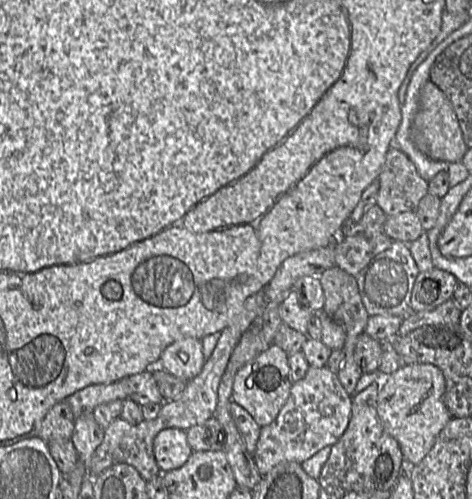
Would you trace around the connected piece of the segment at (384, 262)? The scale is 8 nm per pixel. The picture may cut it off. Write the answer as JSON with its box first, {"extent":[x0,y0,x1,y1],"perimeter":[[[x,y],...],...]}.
{"extent":[356,240,419,317],"perimeter":[[[393,240],[387,250],[377,254],[356,276],[359,294],[368,316],[405,317],[410,314],[410,297],[419,273],[409,245],[399,240]]]}

